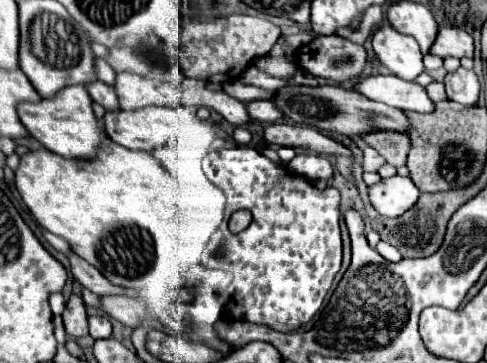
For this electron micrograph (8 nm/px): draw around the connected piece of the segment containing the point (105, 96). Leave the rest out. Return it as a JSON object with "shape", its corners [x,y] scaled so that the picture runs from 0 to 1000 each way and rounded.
{"shape":[[[193,220],[193,231],[177,237],[181,259],[189,264],[193,281],[201,281],[205,292],[214,292],[218,303],[238,303],[242,298],[242,275],[238,275],[238,253],[230,237],[209,231],[205,220]]]}

